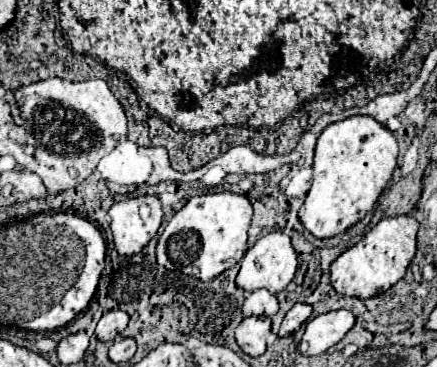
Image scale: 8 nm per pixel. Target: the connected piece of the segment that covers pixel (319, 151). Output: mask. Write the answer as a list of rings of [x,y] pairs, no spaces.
[[[355,115],[329,125],[317,139],[313,185],[299,209],[299,221],[317,239],[345,233],[375,205],[397,167],[397,139],[373,117]]]

